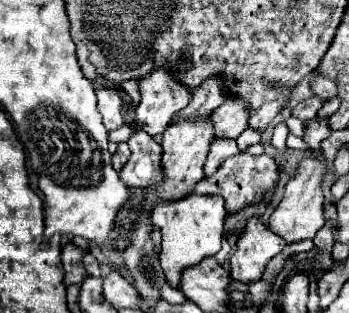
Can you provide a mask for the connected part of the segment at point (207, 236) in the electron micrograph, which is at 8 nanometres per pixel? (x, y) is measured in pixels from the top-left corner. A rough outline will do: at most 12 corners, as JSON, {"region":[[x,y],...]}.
{"region":[[224,199],[160,203],[160,263],[170,287],[220,251]]}

